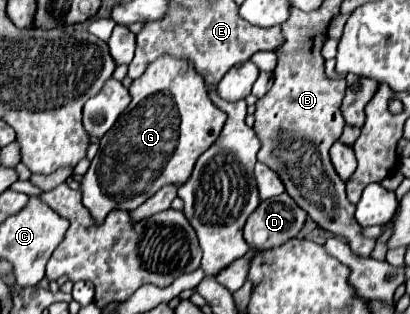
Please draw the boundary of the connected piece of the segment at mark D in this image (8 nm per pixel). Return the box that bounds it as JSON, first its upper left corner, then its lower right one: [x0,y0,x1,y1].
[244,193,306,249]

